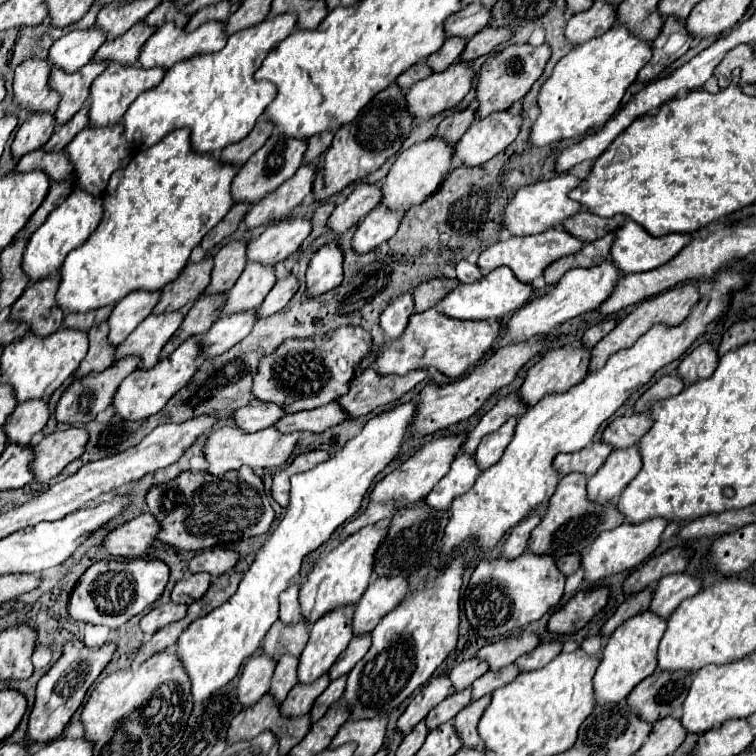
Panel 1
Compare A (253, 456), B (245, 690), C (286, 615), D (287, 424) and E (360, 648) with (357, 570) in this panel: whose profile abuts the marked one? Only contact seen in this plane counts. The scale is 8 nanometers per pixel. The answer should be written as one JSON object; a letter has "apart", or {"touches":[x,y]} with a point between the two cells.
{"A":"apart","B":"apart","C":{"touches":[298,602]},"D":"apart","E":"apart"}

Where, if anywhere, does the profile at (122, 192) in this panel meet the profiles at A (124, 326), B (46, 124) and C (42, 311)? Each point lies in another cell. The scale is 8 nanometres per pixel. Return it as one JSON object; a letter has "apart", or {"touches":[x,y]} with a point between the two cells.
{"A":{"touches":[134,292]},"B":"apart","C":{"touches":[55,294]}}

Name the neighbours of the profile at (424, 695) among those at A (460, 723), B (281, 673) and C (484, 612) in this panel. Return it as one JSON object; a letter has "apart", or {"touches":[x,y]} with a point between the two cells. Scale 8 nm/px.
{"A":"apart","B":"apart","C":"apart"}

